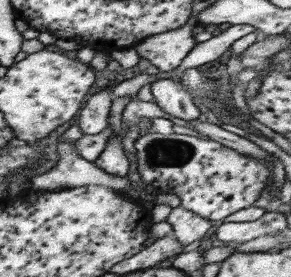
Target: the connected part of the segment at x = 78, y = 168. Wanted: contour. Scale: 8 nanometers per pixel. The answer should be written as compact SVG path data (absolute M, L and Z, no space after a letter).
M61 136L57 140L59 160L55 167L46 174L35 175L30 178L29 189L39 191L59 191L84 185L101 185L108 189L131 189L130 181L125 176L107 175L93 163L81 159L73 151L73 143L61 143Z

